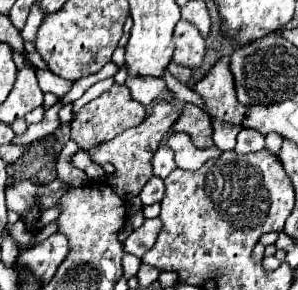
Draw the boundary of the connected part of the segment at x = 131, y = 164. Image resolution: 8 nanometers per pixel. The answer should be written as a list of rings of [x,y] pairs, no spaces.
[[[157,102],[151,110],[151,114],[135,128],[129,128],[125,132],[121,132],[117,138],[109,140],[109,142],[103,142],[95,148],[89,150],[91,158],[97,162],[97,164],[107,164],[111,162],[115,166],[115,172],[113,172],[113,182],[111,182],[111,188],[115,188],[115,194],[119,194],[119,198],[125,198],[125,200],[131,200],[135,196],[139,196],[141,188],[145,186],[145,182],[153,176],[153,170],[151,170],[151,158],[155,154],[155,150],[163,144],[163,138],[167,136],[169,128],[173,126],[173,122],[179,118],[181,110],[173,104],[173,102]]]

